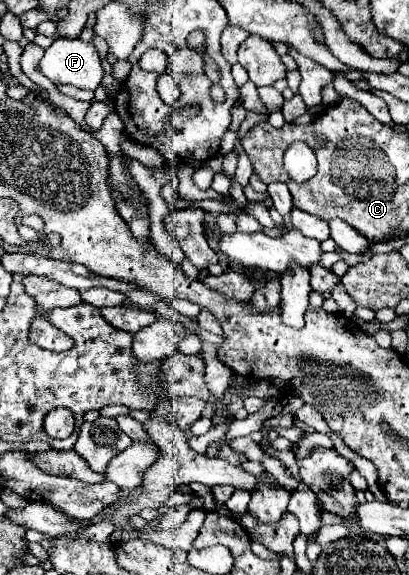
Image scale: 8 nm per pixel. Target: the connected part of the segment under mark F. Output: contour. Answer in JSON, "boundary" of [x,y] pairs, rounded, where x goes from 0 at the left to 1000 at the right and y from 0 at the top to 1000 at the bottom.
{"boundary":[[[137,66],[127,80],[112,83],[98,104],[98,122],[132,146],[176,146],[200,157],[235,157],[254,136],[254,118],[244,111],[235,83],[196,66]]]}

